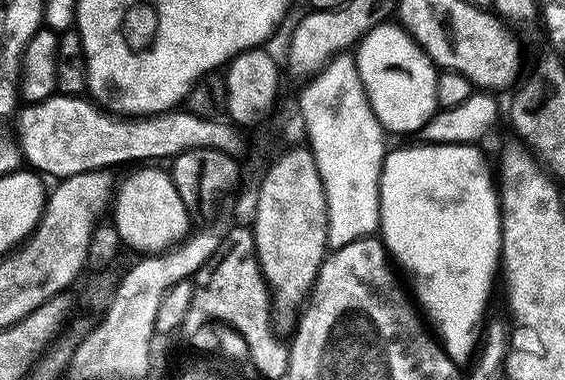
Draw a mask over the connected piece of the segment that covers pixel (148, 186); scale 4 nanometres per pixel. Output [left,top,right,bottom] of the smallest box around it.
[112,167,192,255]

